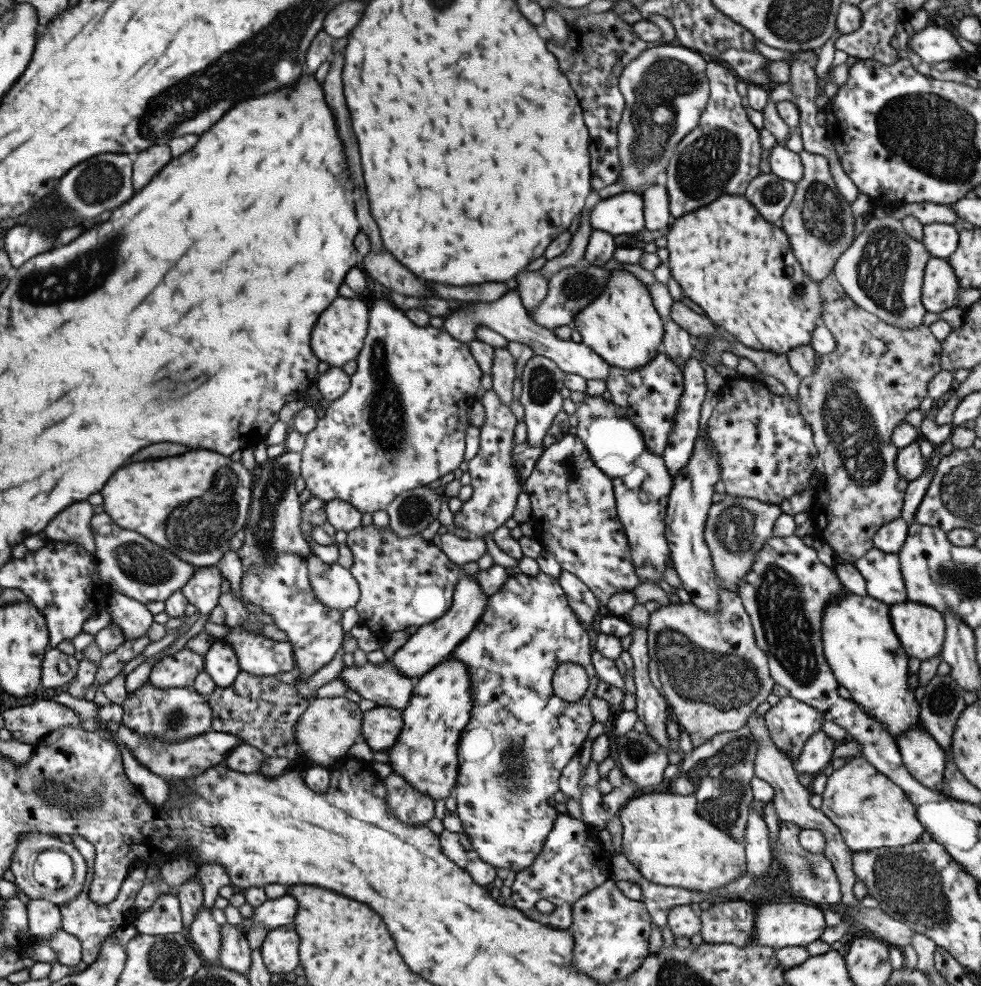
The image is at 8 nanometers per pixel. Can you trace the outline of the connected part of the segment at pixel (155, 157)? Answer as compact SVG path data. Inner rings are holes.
M169 143L156 145L133 155L133 184L134 190L144 188L158 170L171 161Z

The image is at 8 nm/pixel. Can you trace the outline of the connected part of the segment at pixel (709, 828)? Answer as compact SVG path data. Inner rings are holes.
M643 792L619 810L624 827L622 854L654 884L711 894L747 874L745 846L696 812L695 796Z

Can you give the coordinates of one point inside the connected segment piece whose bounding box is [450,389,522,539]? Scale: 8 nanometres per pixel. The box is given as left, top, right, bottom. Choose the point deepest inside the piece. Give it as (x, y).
(494, 476)

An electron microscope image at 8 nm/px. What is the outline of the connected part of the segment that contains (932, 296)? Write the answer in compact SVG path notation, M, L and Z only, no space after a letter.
M931 257L924 269L921 301L927 312L941 313L957 306L960 286L946 259Z

